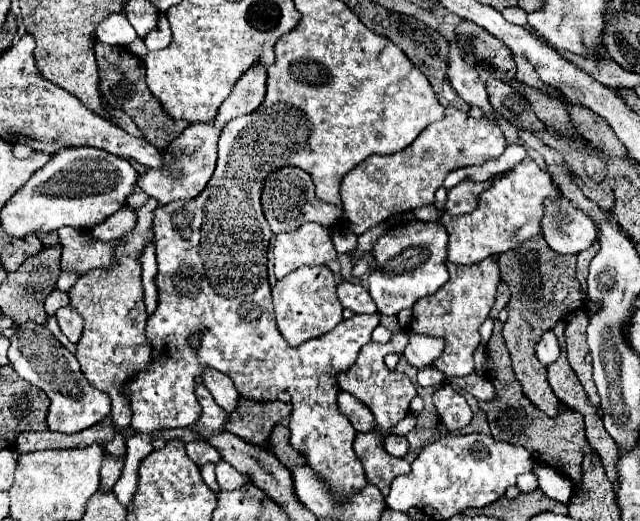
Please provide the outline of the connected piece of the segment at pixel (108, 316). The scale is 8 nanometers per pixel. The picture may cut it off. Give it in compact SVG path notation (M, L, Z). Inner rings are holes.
M148 199L136 213L136 225L132 231L116 239L116 265L112 269L92 269L84 273L76 285L72 287L70 305L84 317L82 339L78 341L76 359L80 361L80 369L88 383L112 399L112 421L126 429L130 427L130 403L122 395L124 383L136 373L136 369L144 369L150 361L150 345L144 339L148 313L144 309L144 289L142 289L142 263L140 255L144 253L146 243L154 243L152 219L154 209L158 207L156 199Z

